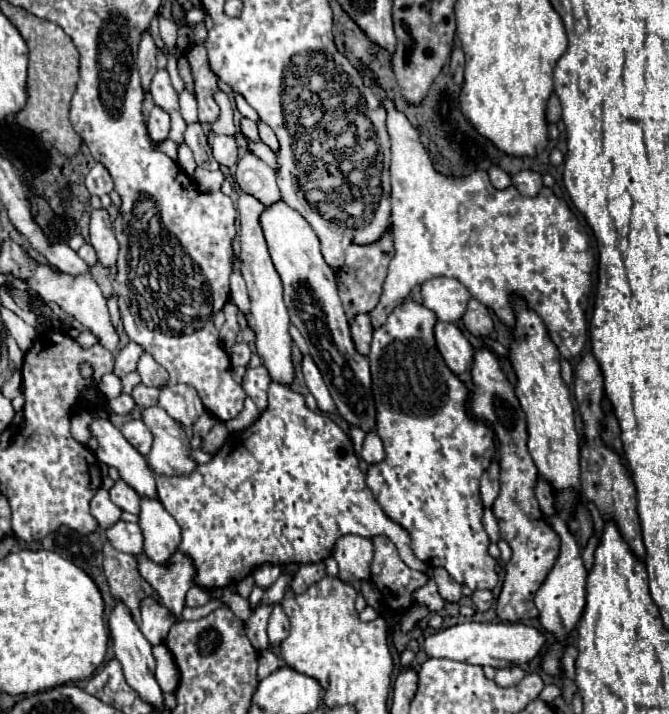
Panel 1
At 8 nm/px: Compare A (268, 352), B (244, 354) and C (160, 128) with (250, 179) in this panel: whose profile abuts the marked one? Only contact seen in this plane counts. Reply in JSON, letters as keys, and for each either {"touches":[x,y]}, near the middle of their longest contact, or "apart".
{"A":{"touches":[254,197]},"B":"apart","C":"apart"}

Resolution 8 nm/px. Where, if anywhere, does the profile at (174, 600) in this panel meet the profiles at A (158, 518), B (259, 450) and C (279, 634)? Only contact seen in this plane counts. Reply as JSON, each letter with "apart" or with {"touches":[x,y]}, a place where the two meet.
{"A":{"touches":[157,561]},"B":{"touches":[191,562]},"C":"apart"}

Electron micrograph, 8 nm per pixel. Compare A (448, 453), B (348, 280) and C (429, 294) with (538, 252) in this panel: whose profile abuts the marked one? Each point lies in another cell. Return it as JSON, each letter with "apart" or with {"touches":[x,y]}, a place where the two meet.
{"A":{"touches":[390,312]},"B":{"touches":[387,268]},"C":{"touches":[449,277]}}

